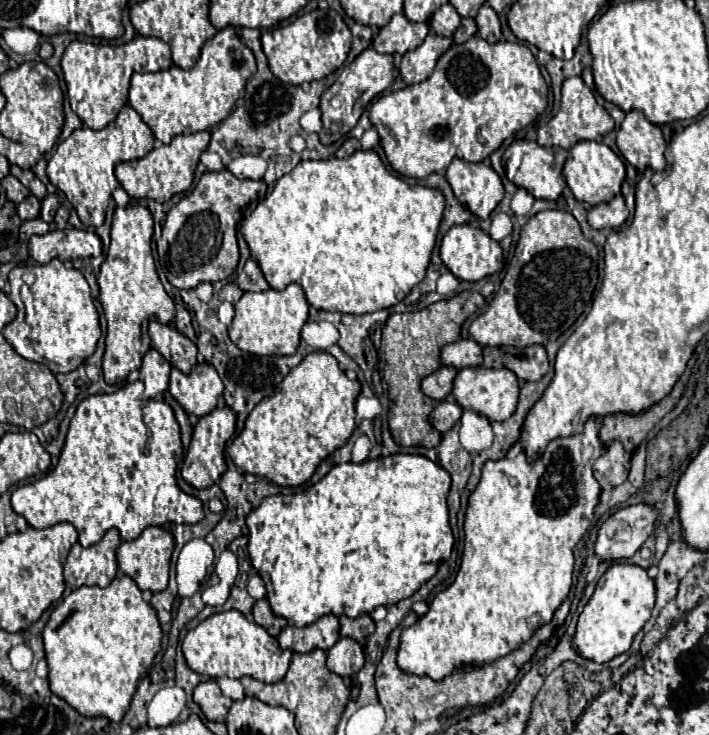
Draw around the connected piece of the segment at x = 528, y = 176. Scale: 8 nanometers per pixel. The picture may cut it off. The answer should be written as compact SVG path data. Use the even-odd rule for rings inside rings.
M516 139L508 149L506 149L503 161L505 162L506 176L516 187L526 189L532 193L536 199L558 199L560 193L566 187L562 167L556 163L554 151L538 145L536 141L524 141Z

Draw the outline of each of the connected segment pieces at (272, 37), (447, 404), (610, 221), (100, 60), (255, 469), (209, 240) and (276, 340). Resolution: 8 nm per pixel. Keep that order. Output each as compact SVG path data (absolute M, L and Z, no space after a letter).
M314 9L290 21L288 25L280 25L262 33L262 47L272 73L290 85L302 85L304 81L324 79L334 73L346 61L350 43L352 33L334 9Z
M444 399L444 401L438 401L438 405L430 413L430 423L436 431L446 433L460 417L462 417L462 407L452 399Z
M616 195L608 203L600 203L588 211L588 223L594 229L614 229L620 227L628 219L628 209L624 205L624 197Z
M136 35L130 43L124 43L120 47L72 41L62 57L62 71L72 111L90 129L106 127L110 121L116 119L118 111L128 103L128 85L132 73L162 71L170 69L170 65L172 65L170 45L158 37L142 37L142 35Z
M308 353L298 367L294 367L280 383L278 391L260 401L246 419L244 431L228 447L230 459L242 473L264 477L280 487L298 487L306 483L322 459L340 449L356 429L354 403L360 395L360 383L346 377L338 361L330 353Z
M228 169L206 171L198 185L168 211L162 227L168 249L160 253L160 265L174 287L194 289L202 281L216 283L234 273L240 259L236 225L242 219L242 207L254 201L256 195L266 195L266 183L262 179L238 179Z
M290 283L284 291L260 291L244 293L234 305L236 315L228 327L230 339L236 347L256 355L292 355L300 343L300 331L308 319L308 301L298 283Z

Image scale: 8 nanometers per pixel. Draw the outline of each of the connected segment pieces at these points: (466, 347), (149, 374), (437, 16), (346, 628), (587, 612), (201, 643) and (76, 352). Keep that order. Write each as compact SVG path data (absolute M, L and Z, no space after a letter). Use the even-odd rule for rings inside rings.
M460 339L442 349L442 363L464 369L482 365L482 347L474 339Z
M150 349L142 357L140 365L140 381L146 385L148 397L158 397L168 389L168 379L170 379L170 363L156 351Z
M450 3L442 5L430 19L430 27L434 29L434 33L442 37L452 37L458 25L460 25L460 15Z
M346 615L340 617L340 635L342 637L352 637L356 641L362 641L372 633L374 633L374 621L370 615L362 615L356 619L346 617Z
M628 563L612 565L596 583L594 595L590 597L590 601L586 603L586 607L578 617L576 633L572 635L574 651L580 657L590 659L594 663L606 663L616 655L626 653L636 633L650 619L654 599L656 599L656 587L654 581L648 577L646 569Z
M222 611L210 615L198 627L186 633L182 651L188 667L200 675L208 675L212 679L240 679L244 675L250 675L264 683L278 683L286 675L292 659L290 649L280 649L276 637L268 635L266 629L256 625L254 621L248 621L240 611Z
M60 259L46 265L16 265L8 281L12 287L8 297L18 307L18 315L2 335L18 355L46 365L52 373L70 373L94 353L102 331L88 281L78 269L66 267Z

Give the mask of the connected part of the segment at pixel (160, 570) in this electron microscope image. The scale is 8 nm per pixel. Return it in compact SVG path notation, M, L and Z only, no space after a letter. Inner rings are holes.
M146 527L138 539L134 541L124 541L118 547L118 567L122 573L126 573L128 577L132 577L136 581L136 585L144 591L150 589L154 593L164 591L168 585L168 571L170 571L170 555L174 549L174 537L168 529L162 527Z

